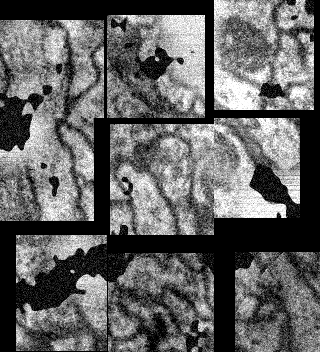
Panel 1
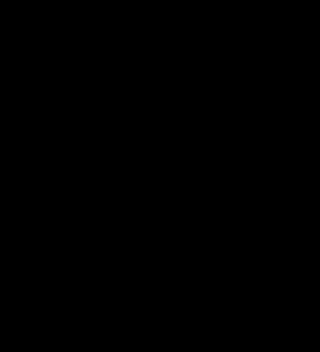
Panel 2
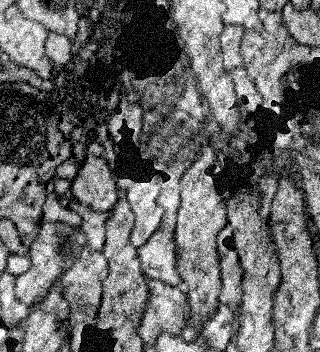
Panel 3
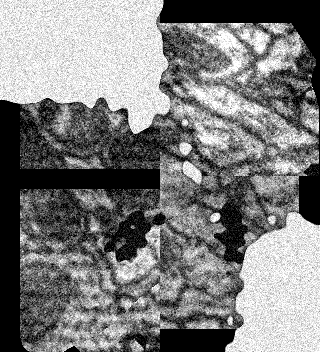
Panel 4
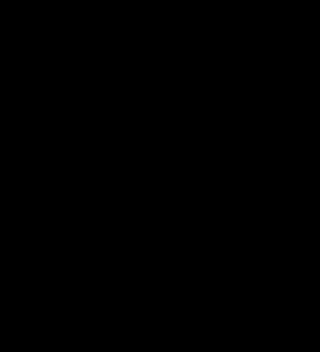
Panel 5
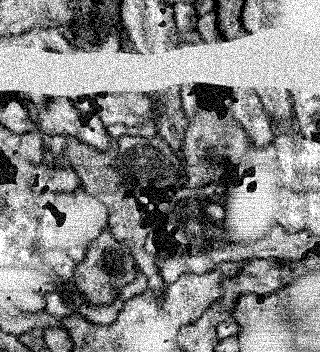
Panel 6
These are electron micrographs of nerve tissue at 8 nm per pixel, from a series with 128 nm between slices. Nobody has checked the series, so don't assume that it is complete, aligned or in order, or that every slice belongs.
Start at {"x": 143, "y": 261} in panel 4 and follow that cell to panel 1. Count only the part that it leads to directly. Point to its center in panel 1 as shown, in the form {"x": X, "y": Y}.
{"x": 115, "y": 221}

